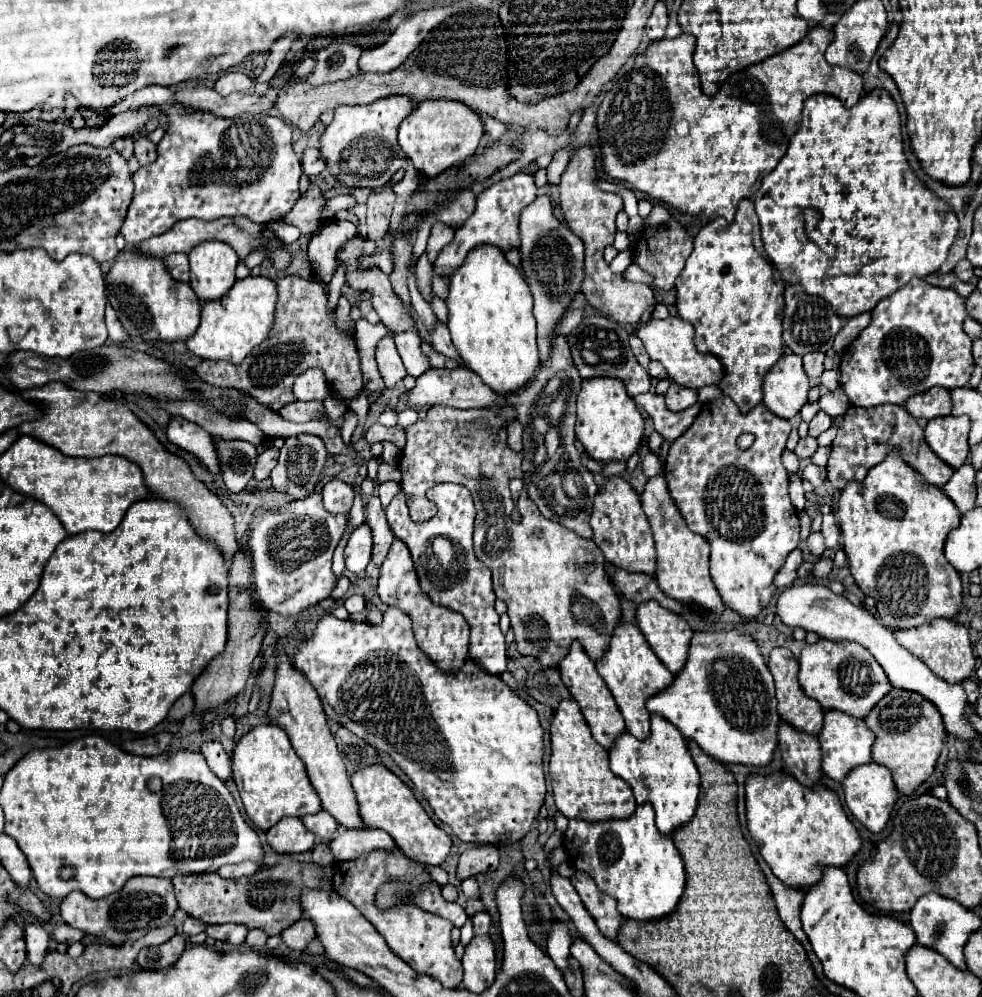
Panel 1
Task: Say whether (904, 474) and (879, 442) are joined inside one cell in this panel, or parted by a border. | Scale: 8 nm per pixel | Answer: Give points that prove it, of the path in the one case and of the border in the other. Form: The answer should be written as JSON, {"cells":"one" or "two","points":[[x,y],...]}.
{"cells":"two","points":[[868,473],[873,466],[881,463],[892,449],[900,448],[904,461],[907,461],[908,465],[920,473],[930,484]]}

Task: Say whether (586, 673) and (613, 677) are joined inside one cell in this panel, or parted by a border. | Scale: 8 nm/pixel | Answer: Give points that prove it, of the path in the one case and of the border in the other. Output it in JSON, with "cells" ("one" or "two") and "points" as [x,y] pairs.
{"cells":"two","points":[[595,662],[598,673],[602,676],[606,687],[610,690],[616,705],[618,705],[618,709],[620,709],[620,713],[623,715],[626,731]]}

